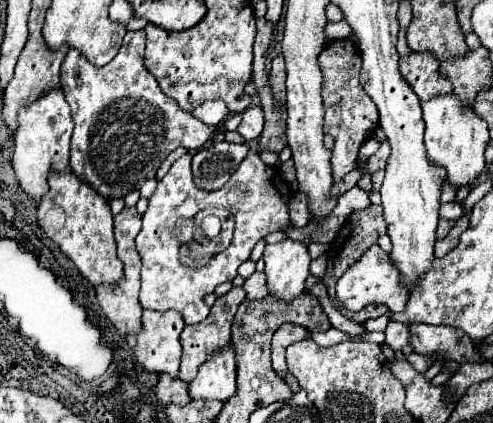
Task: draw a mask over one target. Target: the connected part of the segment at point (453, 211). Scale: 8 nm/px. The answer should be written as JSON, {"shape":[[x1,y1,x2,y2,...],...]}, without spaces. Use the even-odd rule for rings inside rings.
{"shape":[[448,202,440,206,440,218,458,220,462,216,462,206,458,202]]}

